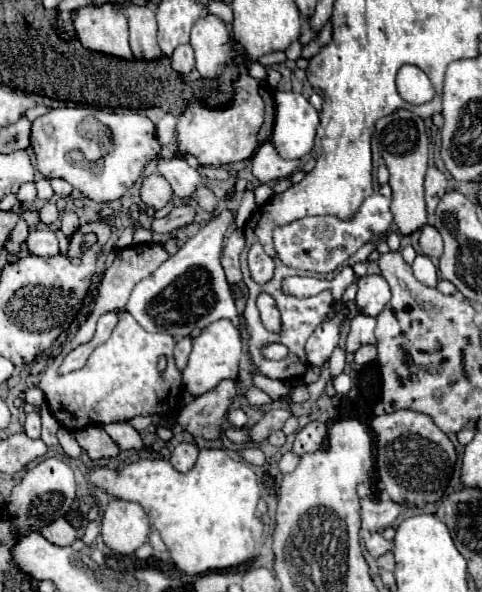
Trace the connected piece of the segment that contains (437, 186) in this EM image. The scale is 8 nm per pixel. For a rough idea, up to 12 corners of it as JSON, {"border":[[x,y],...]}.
{"border":[[430,165],[424,181],[426,209],[432,213],[446,193],[446,175]]}

